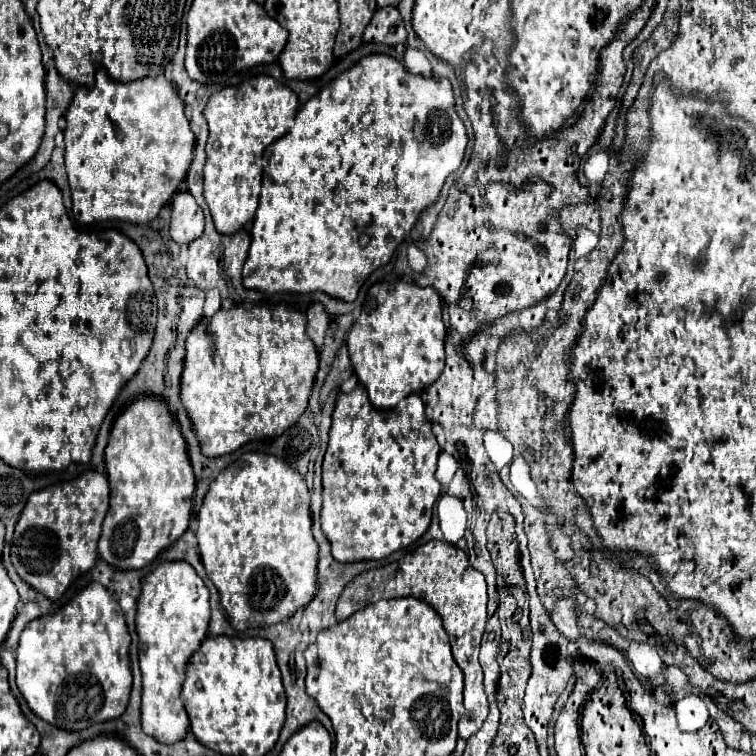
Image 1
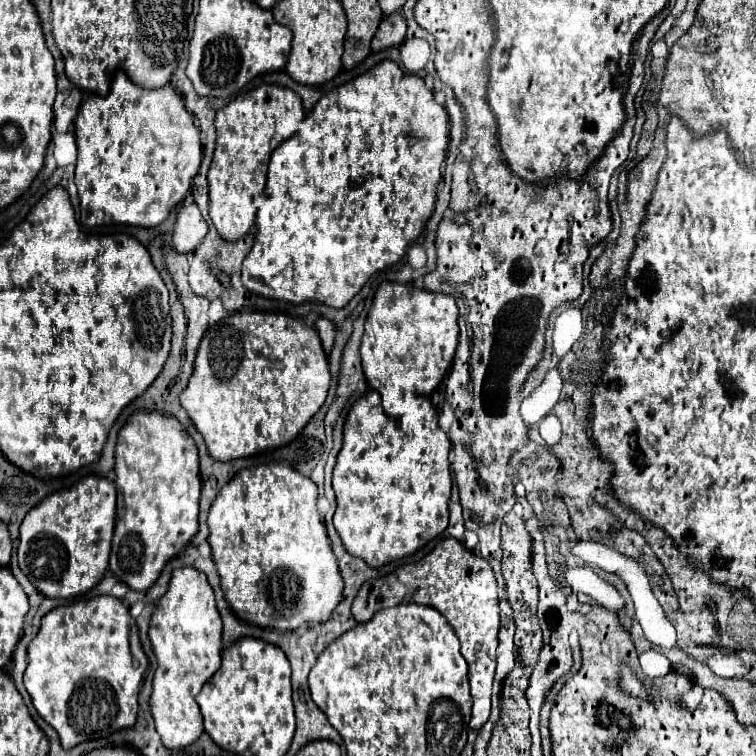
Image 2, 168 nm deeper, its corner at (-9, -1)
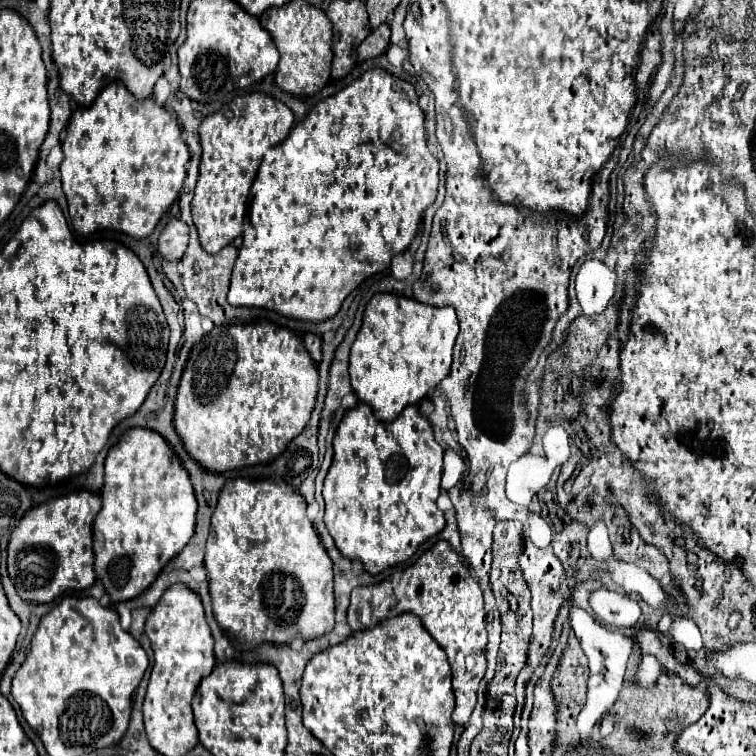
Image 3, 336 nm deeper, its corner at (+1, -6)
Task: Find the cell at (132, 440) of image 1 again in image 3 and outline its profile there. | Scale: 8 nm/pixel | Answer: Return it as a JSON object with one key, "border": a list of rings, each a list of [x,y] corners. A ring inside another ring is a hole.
{"border":[[[129,429],[117,445],[109,449],[105,461],[105,485],[101,491],[103,507],[93,523],[93,551],[95,551],[95,573],[101,579],[105,591],[113,603],[133,599],[141,595],[159,575],[159,571],[175,557],[193,537],[197,501],[189,475],[175,451],[169,447],[163,435],[151,429]]]}

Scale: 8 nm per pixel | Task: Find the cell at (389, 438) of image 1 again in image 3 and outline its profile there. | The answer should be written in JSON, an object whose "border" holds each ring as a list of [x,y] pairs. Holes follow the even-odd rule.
{"border":[[[359,403],[343,415],[333,439],[333,449],[333,463],[323,485],[325,527],[335,539],[337,549],[347,559],[359,559],[367,573],[377,575],[387,567],[407,561],[425,539],[437,535],[445,527],[443,511],[435,503],[441,493],[439,481],[443,469],[443,449],[433,437],[431,423],[421,415],[417,405],[407,407],[403,425],[389,425],[387,433],[385,423],[373,415],[373,409]]]}

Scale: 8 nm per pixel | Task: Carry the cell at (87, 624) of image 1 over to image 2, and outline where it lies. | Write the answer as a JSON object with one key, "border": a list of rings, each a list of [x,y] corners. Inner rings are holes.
{"border":[[[93,596],[93,598],[87,598],[87,600],[79,600],[79,602],[73,602],[73,604],[67,604],[67,606],[59,606],[55,610],[51,610],[49,614],[43,616],[41,620],[41,628],[39,628],[39,634],[31,640],[29,644],[29,664],[27,664],[27,670],[25,670],[25,688],[33,700],[33,706],[35,710],[39,712],[39,716],[51,724],[59,738],[61,738],[61,746],[65,750],[81,744],[81,742],[87,742],[87,740],[95,740],[95,738],[103,738],[103,736],[111,736],[123,728],[129,728],[131,724],[135,724],[137,720],[137,696],[139,696],[139,688],[141,688],[141,682],[143,682],[143,674],[149,666],[149,658],[145,656],[143,648],[141,648],[141,642],[139,642],[139,630],[137,630],[137,624],[135,620],[131,618],[129,614],[129,608],[119,600],[119,598],[113,598],[113,596]]]}

